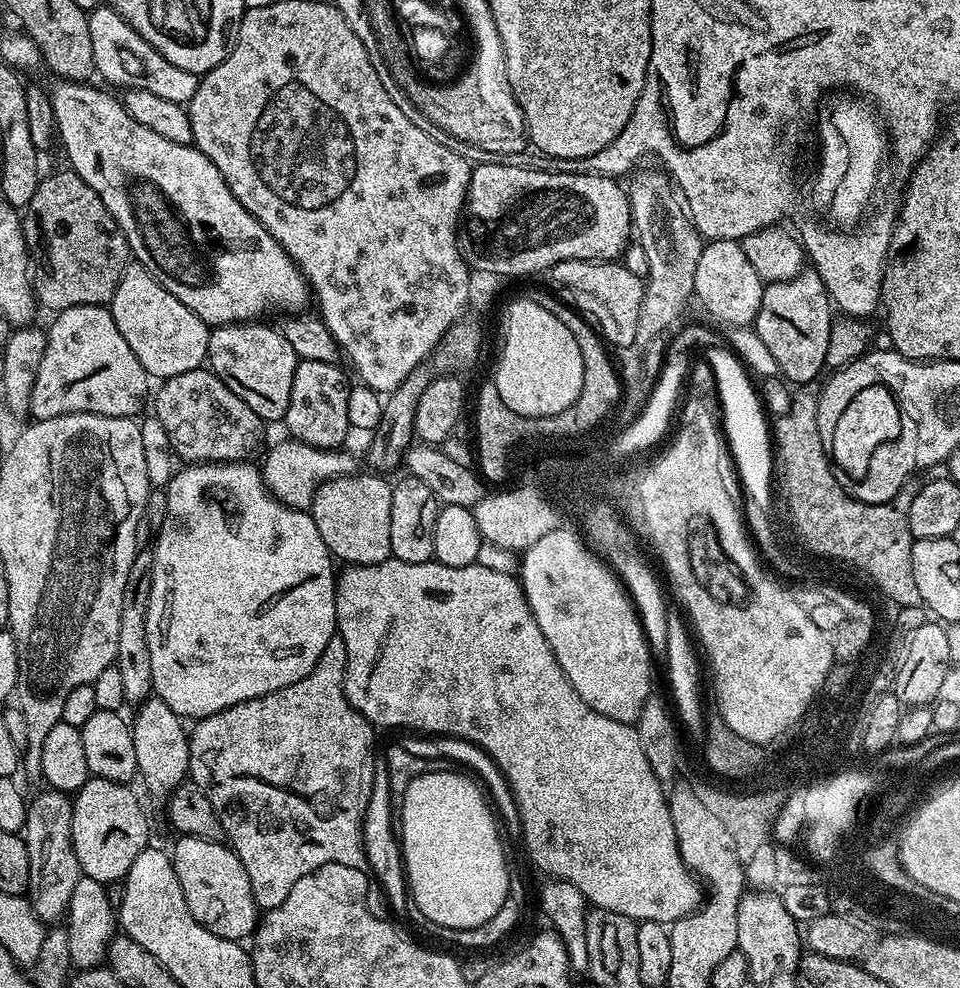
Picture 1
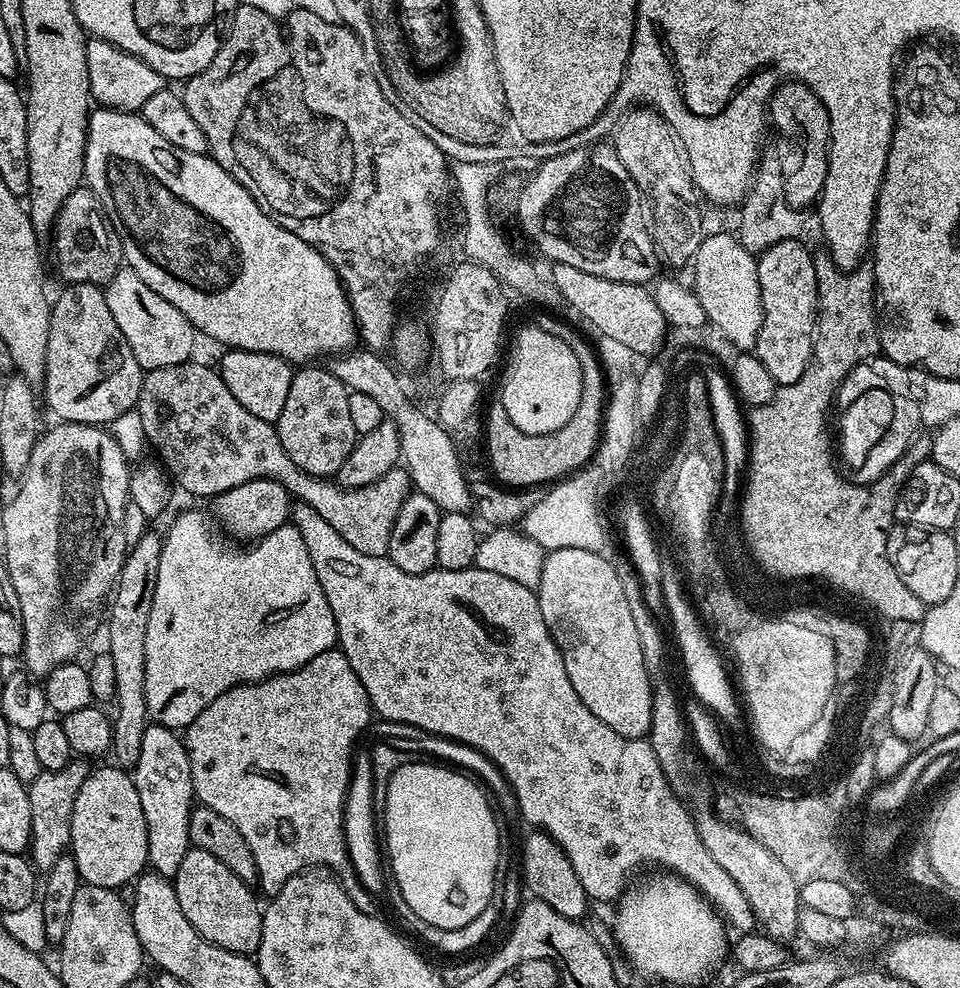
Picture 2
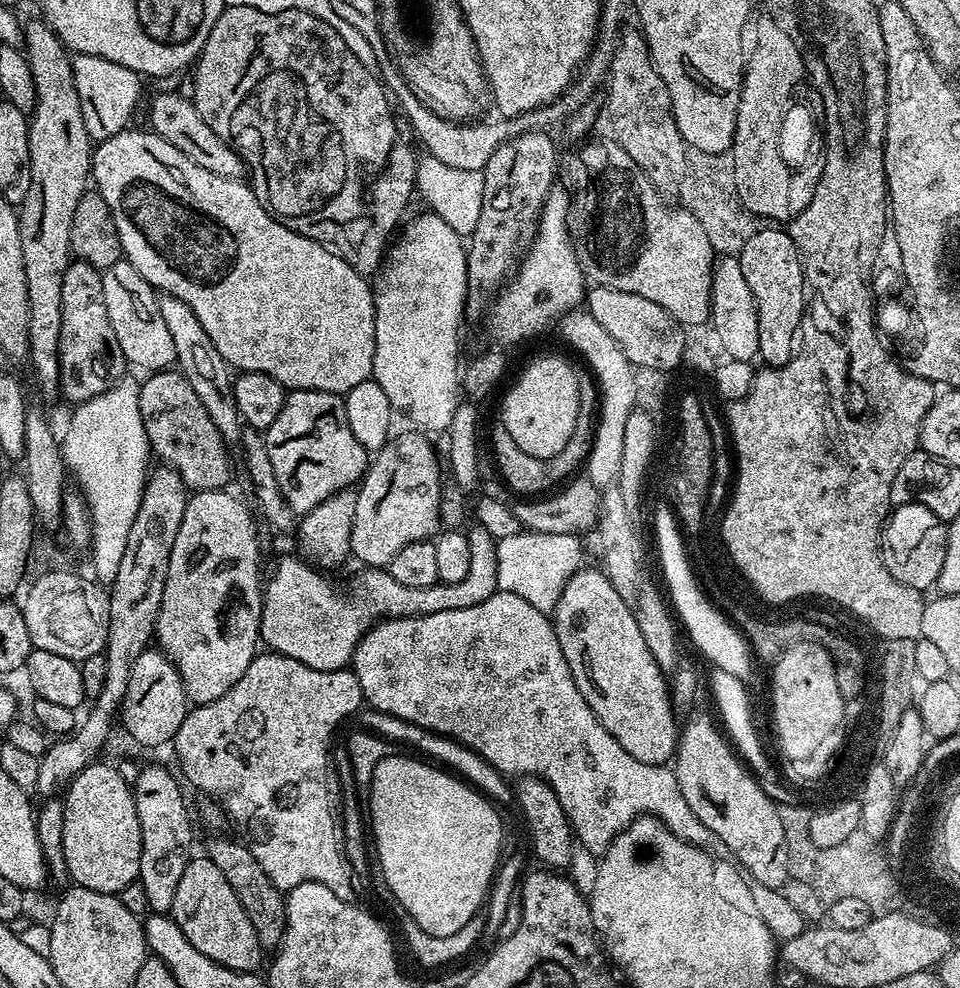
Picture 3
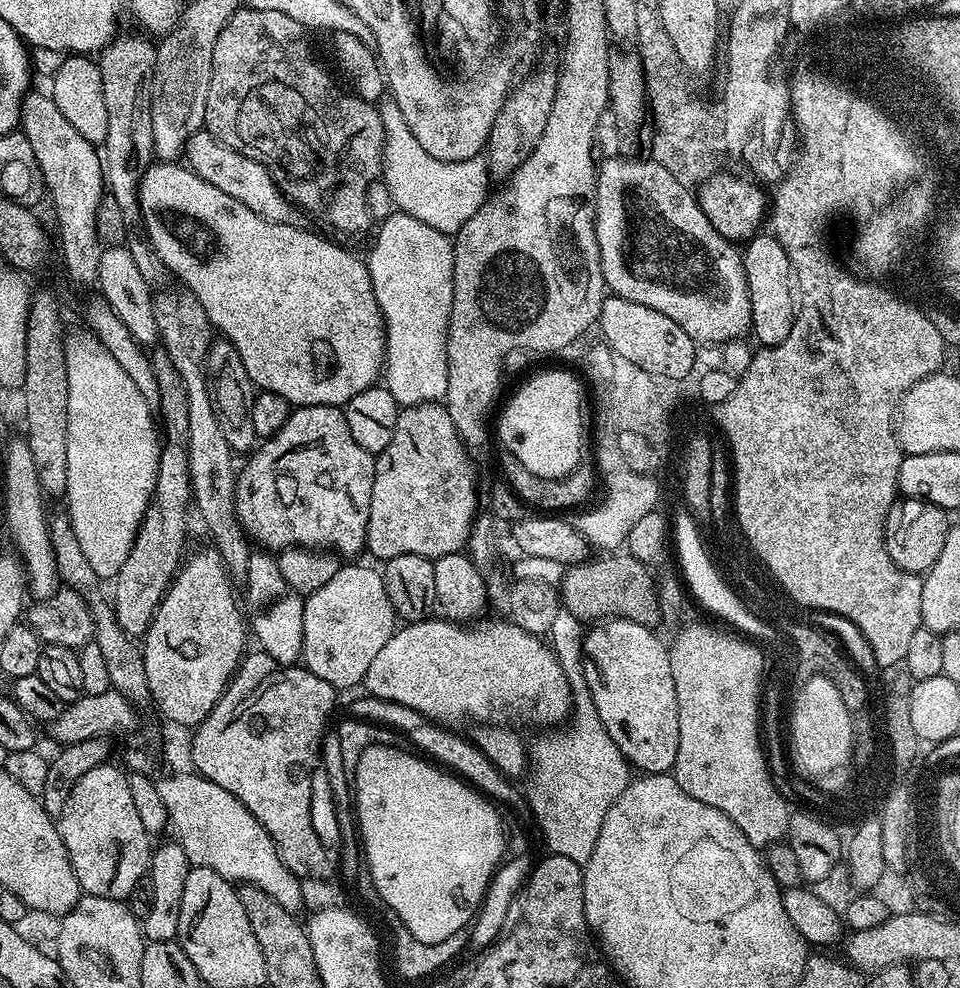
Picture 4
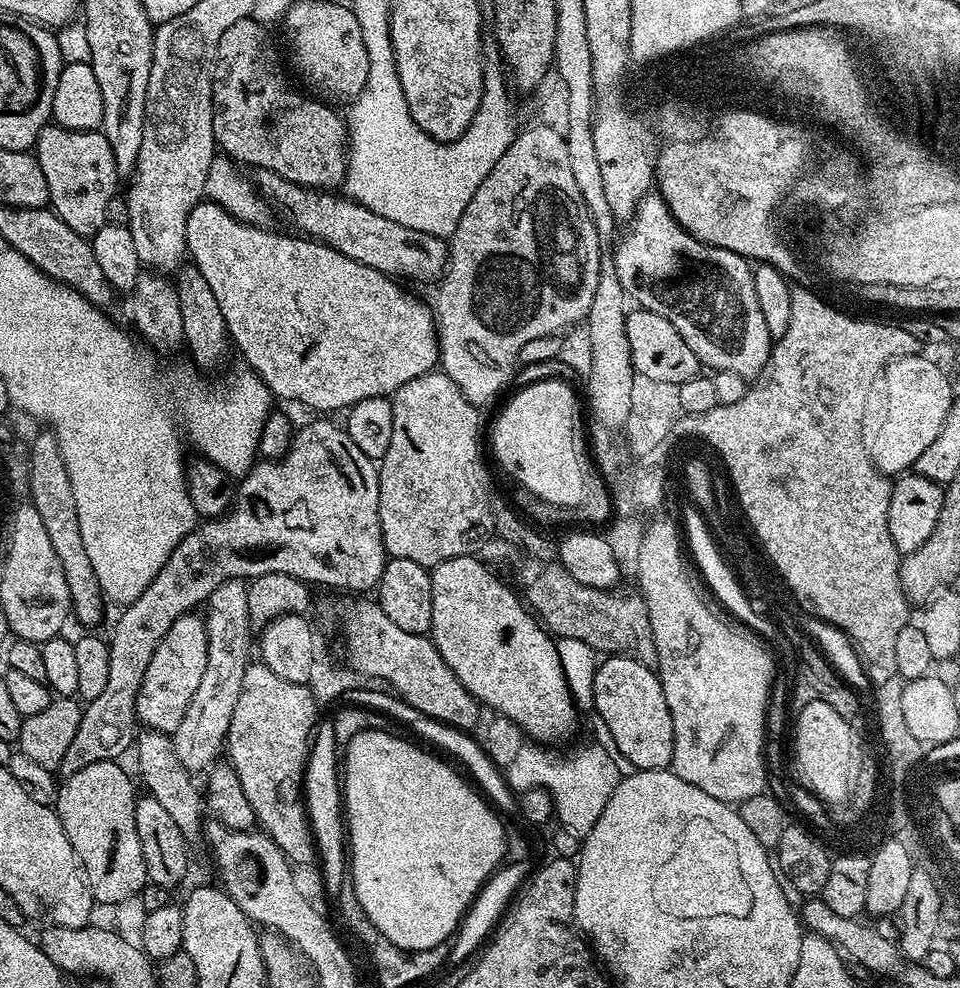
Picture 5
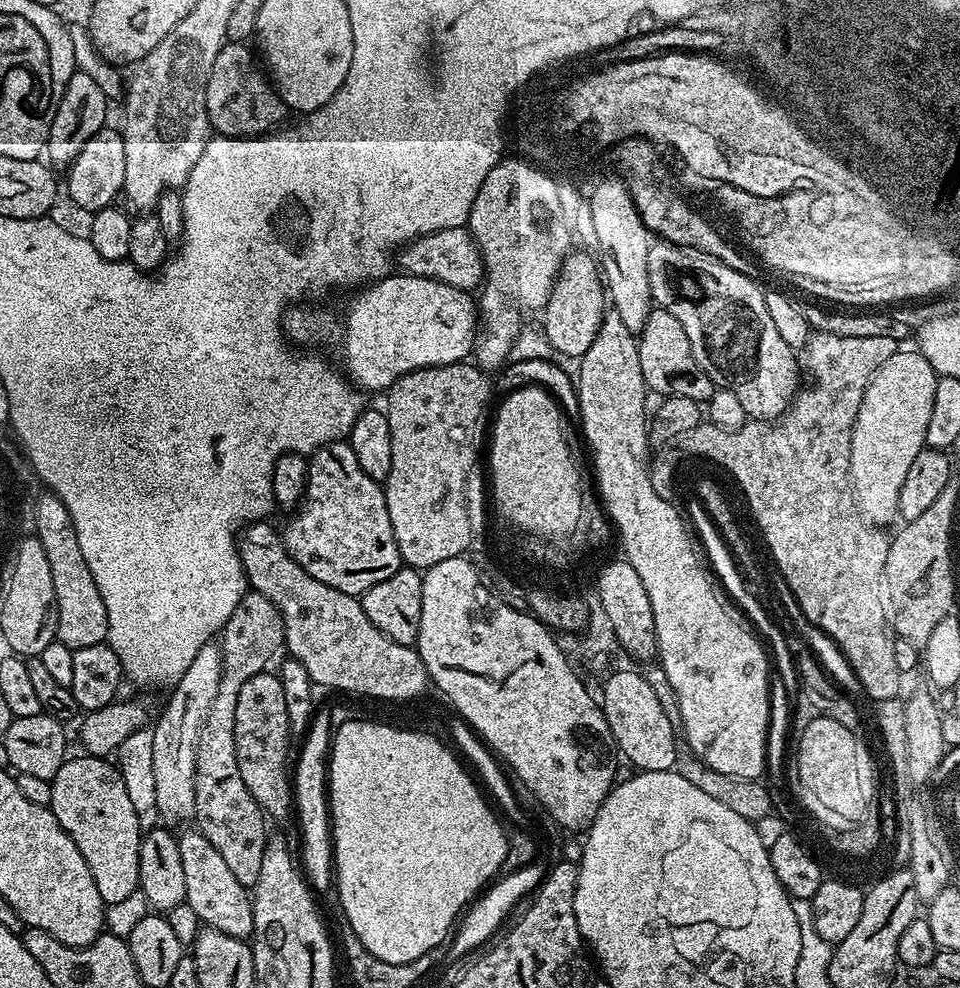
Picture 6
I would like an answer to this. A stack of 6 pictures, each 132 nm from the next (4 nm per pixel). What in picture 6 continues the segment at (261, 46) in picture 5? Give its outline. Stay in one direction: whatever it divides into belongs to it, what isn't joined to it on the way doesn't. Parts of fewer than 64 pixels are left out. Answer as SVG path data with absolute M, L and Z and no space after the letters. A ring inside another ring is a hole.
M225 42L222 50L218 50L218 58L214 58L214 67L210 69L210 82L206 82L208 123L211 131L221 136L262 136L279 129L285 123L286 109L280 101L280 94L270 83L265 69L261 67L258 60L256 65L256 60L252 57L248 46L244 42Z

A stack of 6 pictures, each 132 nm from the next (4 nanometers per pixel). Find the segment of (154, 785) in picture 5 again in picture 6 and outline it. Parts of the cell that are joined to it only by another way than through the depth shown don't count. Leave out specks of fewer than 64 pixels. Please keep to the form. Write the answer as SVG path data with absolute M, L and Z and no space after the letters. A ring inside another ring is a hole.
M199 829L179 833L177 842L186 883L185 903L194 910L203 925L222 930L224 934L246 940L253 930L253 906L249 889L231 873L222 854L210 845Z

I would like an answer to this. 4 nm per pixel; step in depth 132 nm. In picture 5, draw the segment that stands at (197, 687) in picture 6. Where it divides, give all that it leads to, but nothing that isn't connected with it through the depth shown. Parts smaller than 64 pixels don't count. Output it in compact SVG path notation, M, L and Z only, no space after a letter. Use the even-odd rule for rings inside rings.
M224 580L222 586L210 594L207 608L208 616L203 617L208 635L206 674L202 674L202 682L198 682L198 690L194 690L194 698L190 698L190 706L186 706L186 718L182 718L178 730L170 736L179 761L191 774L207 773L217 763L216 755L225 751L230 718L234 718L234 705L238 702L238 694L242 694L242 674L246 674L250 663L248 647L254 644L245 581Z

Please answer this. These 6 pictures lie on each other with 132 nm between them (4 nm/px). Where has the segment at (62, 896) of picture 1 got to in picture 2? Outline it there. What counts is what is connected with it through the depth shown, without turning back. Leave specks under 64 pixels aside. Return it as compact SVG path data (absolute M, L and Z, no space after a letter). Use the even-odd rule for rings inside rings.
M72 760L60 771L41 771L38 778L29 785L31 842L29 855L31 863L42 872L56 864L57 858L65 855L69 847L70 820L73 817L74 798L88 776L89 765L82 760Z

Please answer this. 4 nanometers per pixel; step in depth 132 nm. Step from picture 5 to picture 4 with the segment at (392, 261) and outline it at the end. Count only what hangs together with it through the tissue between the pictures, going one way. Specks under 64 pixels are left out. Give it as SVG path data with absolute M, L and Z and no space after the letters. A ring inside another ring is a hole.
M201 130L193 134L188 139L188 144L184 148L187 167L191 168L198 178L210 182L210 186L218 186L218 190L230 194L230 198L238 198L242 206L250 206L254 214L266 218L275 224L294 224L299 225L302 219L302 213L283 192L276 183L272 181L272 176L254 158L246 158L238 150L226 146L214 134L206 130Z

